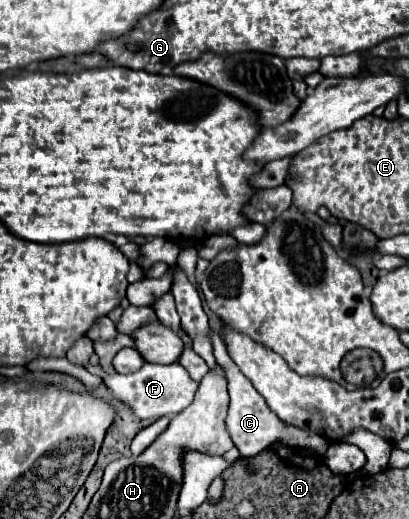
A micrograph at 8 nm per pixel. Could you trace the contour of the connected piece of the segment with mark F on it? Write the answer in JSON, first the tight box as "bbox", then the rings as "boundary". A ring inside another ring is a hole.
{"bbox":[85,364,197,420],"boundary":[[[87,364],[85,366],[91,374],[97,374],[105,380],[107,388],[111,390],[113,398],[121,400],[123,404],[127,404],[133,414],[137,418],[151,418],[151,420],[157,420],[161,416],[175,416],[179,414],[181,410],[185,410],[191,402],[193,402],[193,396],[195,396],[195,390],[197,390],[197,382],[191,380],[189,372],[181,366],[181,364],[167,364],[167,366],[161,366],[161,364],[145,364],[137,374],[127,374],[127,376],[121,376],[121,374],[115,374],[115,376],[107,376],[101,366],[91,366]]]}

